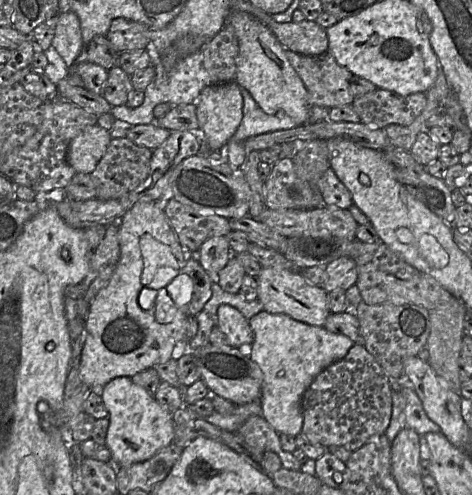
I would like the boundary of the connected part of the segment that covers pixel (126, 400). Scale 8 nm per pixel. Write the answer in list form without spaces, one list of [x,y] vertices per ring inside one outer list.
[[[121,376],[110,380],[101,388],[100,395],[108,411],[106,445],[111,452],[111,462],[114,466],[143,462],[173,443],[175,425],[172,413],[131,377]]]

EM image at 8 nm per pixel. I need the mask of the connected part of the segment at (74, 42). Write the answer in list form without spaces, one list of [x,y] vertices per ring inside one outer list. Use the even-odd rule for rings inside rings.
[[[61,12],[56,18],[51,47],[59,54],[67,67],[77,64],[83,41],[80,22],[74,12]]]

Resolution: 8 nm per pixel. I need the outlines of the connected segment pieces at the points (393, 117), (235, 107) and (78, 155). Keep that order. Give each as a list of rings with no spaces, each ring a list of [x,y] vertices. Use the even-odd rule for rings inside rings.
[[[376,89],[363,96],[355,96],[351,106],[362,123],[379,129],[389,125],[410,125],[426,106],[425,93],[400,95]]]
[[[235,83],[213,84],[205,87],[195,102],[198,132],[202,138],[202,153],[220,153],[228,144],[243,118],[241,87]]]
[[[98,124],[87,126],[70,142],[68,163],[76,173],[91,174],[111,140],[110,132]]]

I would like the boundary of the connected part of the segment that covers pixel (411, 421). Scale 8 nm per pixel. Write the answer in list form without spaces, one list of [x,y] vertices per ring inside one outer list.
[[[405,375],[392,381],[394,381],[392,415],[385,435],[391,443],[401,430],[414,430],[420,435],[421,461],[428,460],[429,449],[424,435],[429,432],[439,432],[440,428],[428,418],[421,400],[407,383]]]

